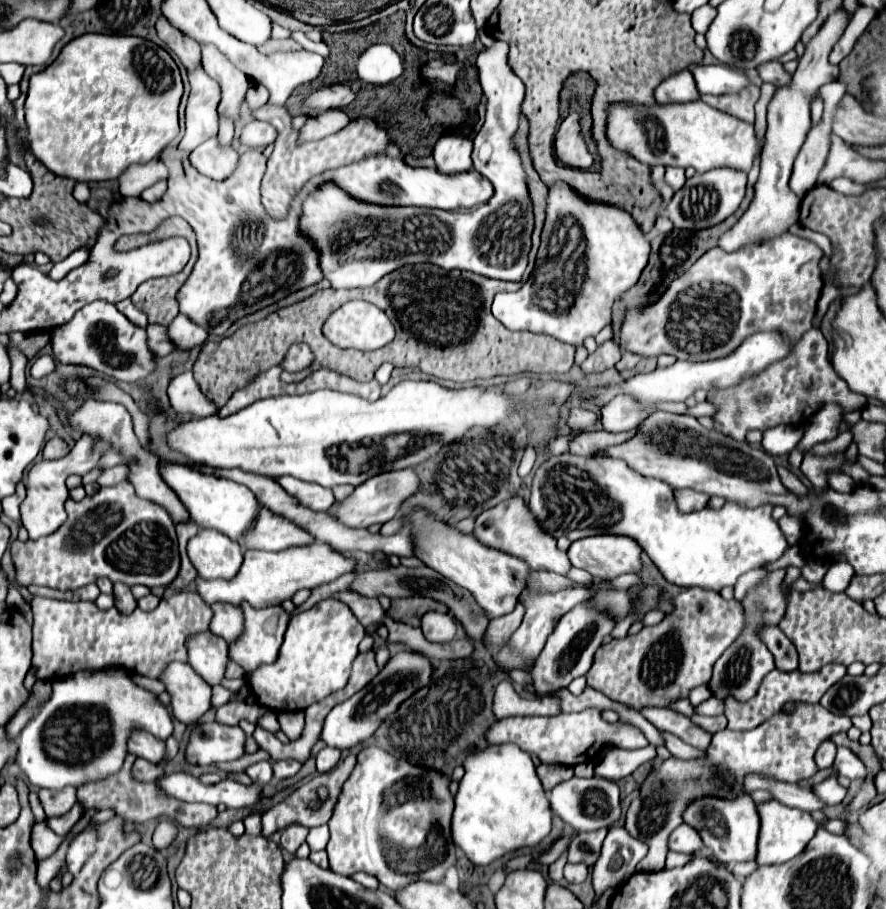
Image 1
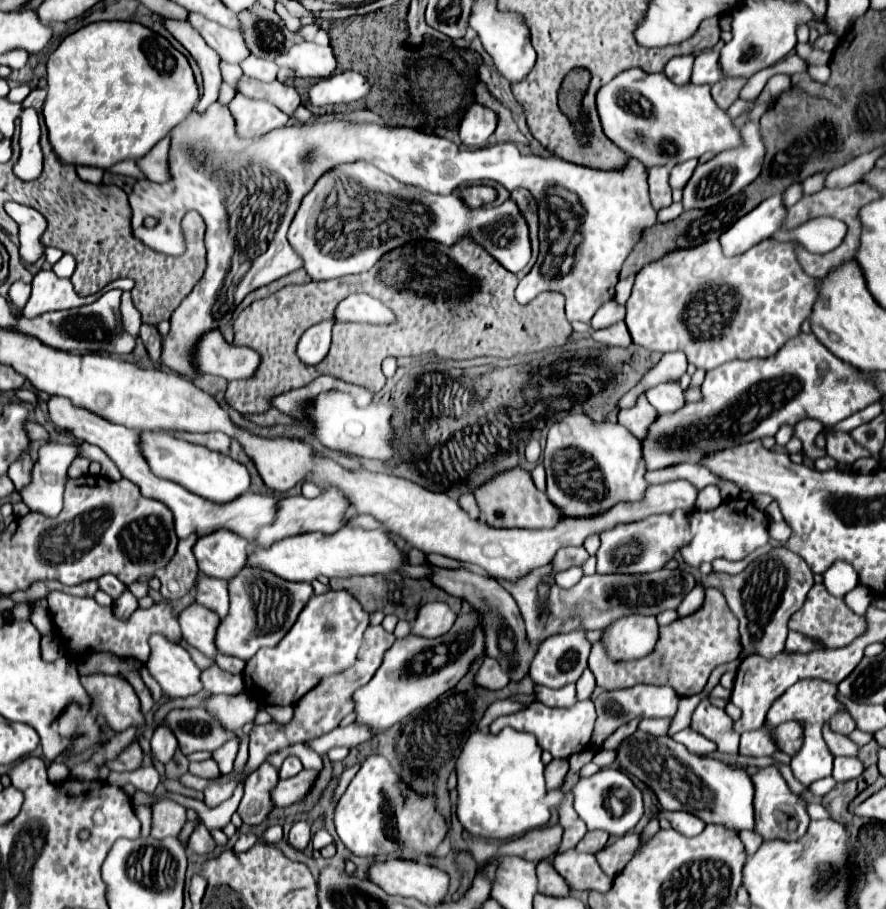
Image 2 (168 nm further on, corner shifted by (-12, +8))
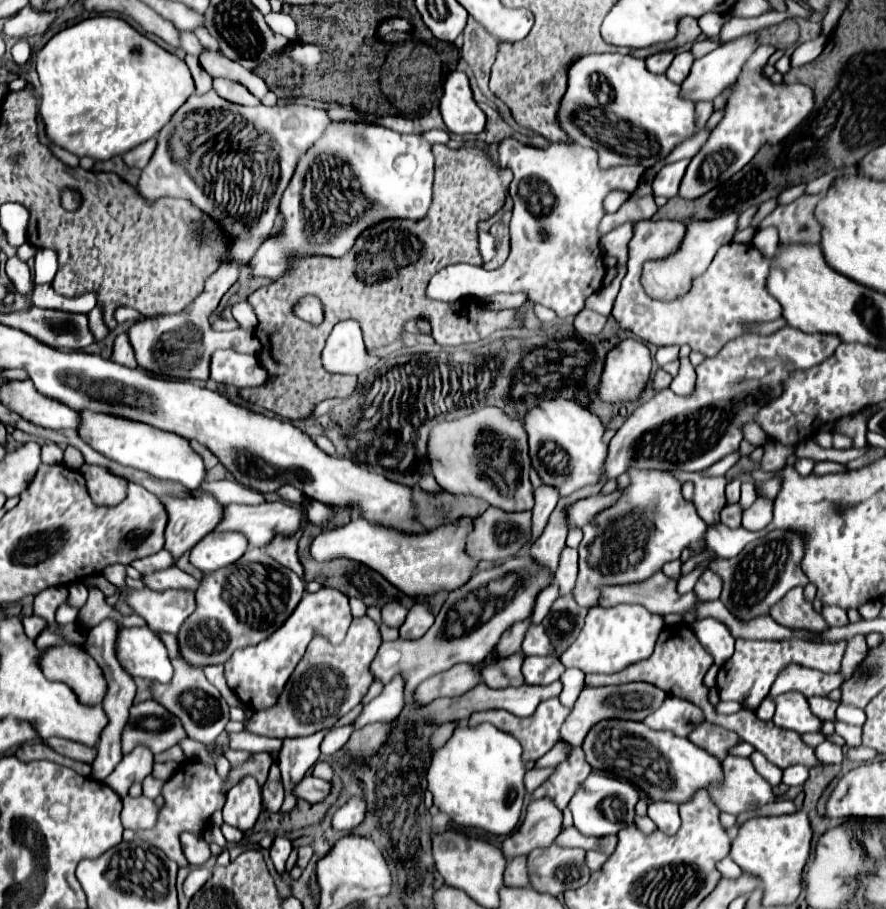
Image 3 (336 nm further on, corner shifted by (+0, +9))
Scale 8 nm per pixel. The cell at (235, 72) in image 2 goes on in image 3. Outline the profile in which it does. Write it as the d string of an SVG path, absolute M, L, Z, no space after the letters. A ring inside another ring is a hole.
M181 33L181 47L189 55L201 55L205 51L201 41L197 37L193 37L193 33Z

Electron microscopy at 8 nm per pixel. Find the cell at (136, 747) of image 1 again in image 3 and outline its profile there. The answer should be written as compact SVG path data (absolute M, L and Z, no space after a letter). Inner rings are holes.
M73 645L51 647L39 657L43 673L51 681L69 685L83 705L101 705L107 695L107 681L95 659Z

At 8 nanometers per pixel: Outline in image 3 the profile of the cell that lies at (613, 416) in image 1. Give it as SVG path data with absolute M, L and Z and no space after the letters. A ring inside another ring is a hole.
M659 369L659 371L653 375L653 379L651 379L651 385L653 385L653 389L655 389L657 393L663 391L663 389L667 389L669 383L671 383L671 375L665 373L663 369Z

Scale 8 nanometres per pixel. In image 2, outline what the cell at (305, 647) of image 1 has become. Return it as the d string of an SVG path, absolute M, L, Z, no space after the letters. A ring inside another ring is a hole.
M329 590L327 594L311 596L287 636L277 646L257 650L257 654L247 660L243 672L247 696L257 700L259 706L297 704L323 676L337 674L355 662L367 626L369 614L347 590Z

